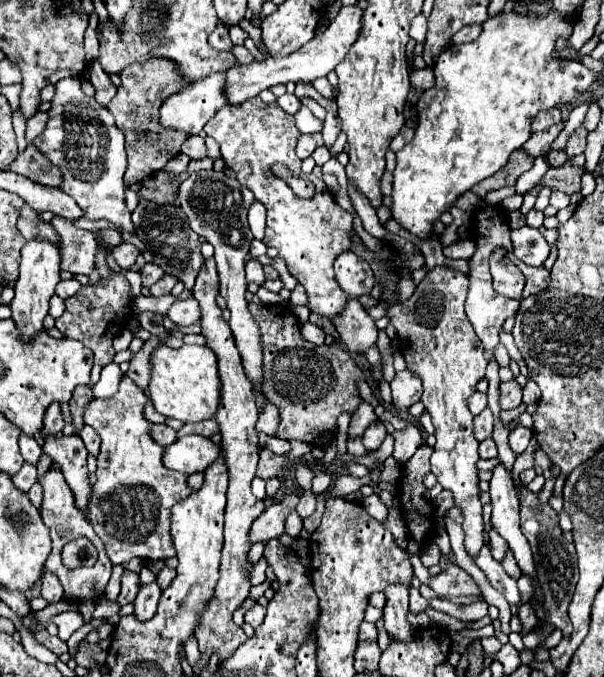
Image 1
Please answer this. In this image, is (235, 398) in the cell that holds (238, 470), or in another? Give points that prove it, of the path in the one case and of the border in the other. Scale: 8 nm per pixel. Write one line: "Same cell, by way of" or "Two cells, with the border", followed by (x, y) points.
Same cell, by way of (230, 441)

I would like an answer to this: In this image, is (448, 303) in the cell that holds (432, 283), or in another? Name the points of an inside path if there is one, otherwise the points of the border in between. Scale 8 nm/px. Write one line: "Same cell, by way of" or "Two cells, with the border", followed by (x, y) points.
Same cell, by way of (445, 291)

